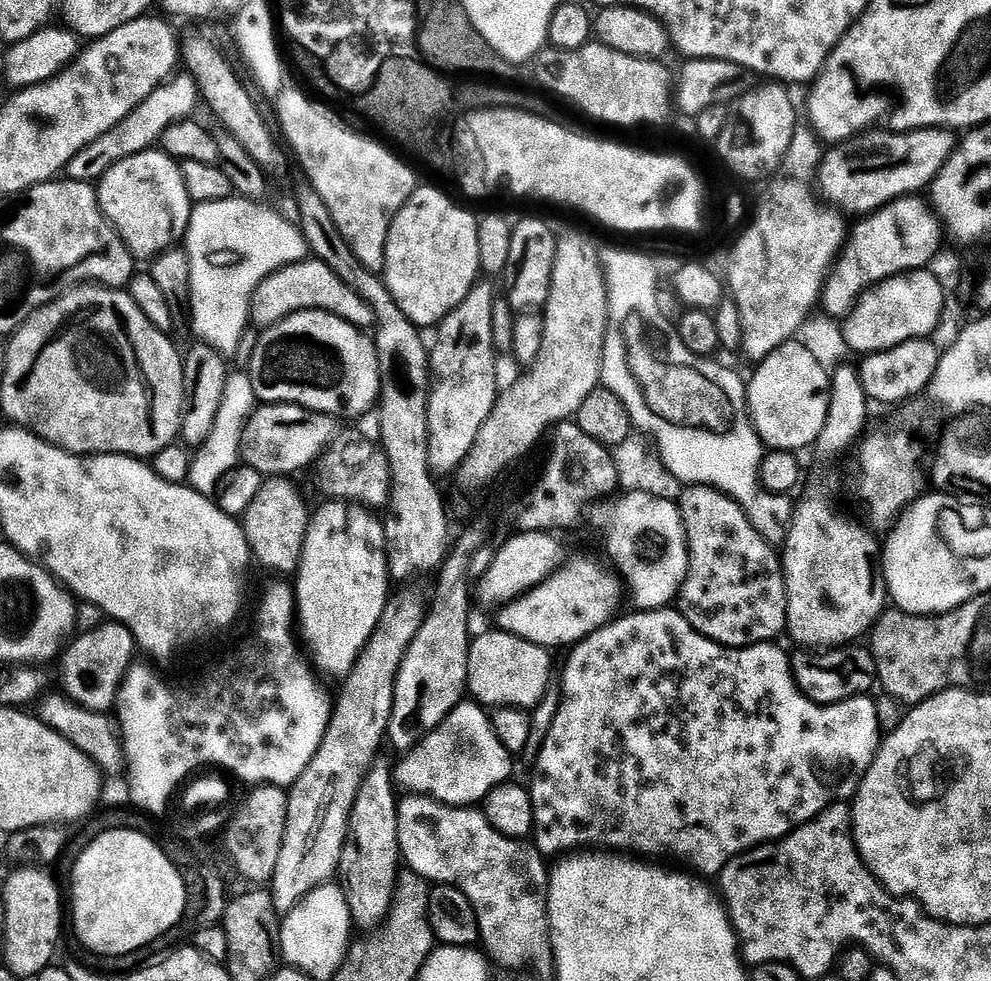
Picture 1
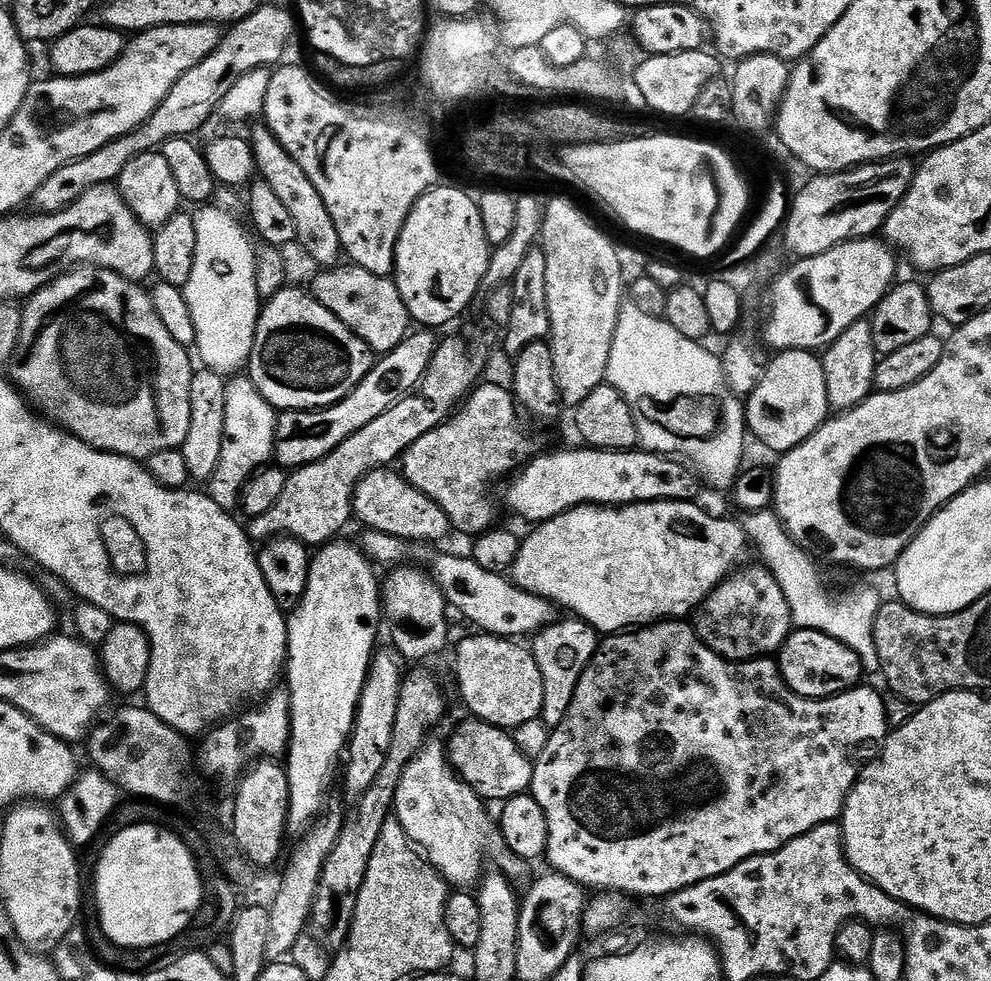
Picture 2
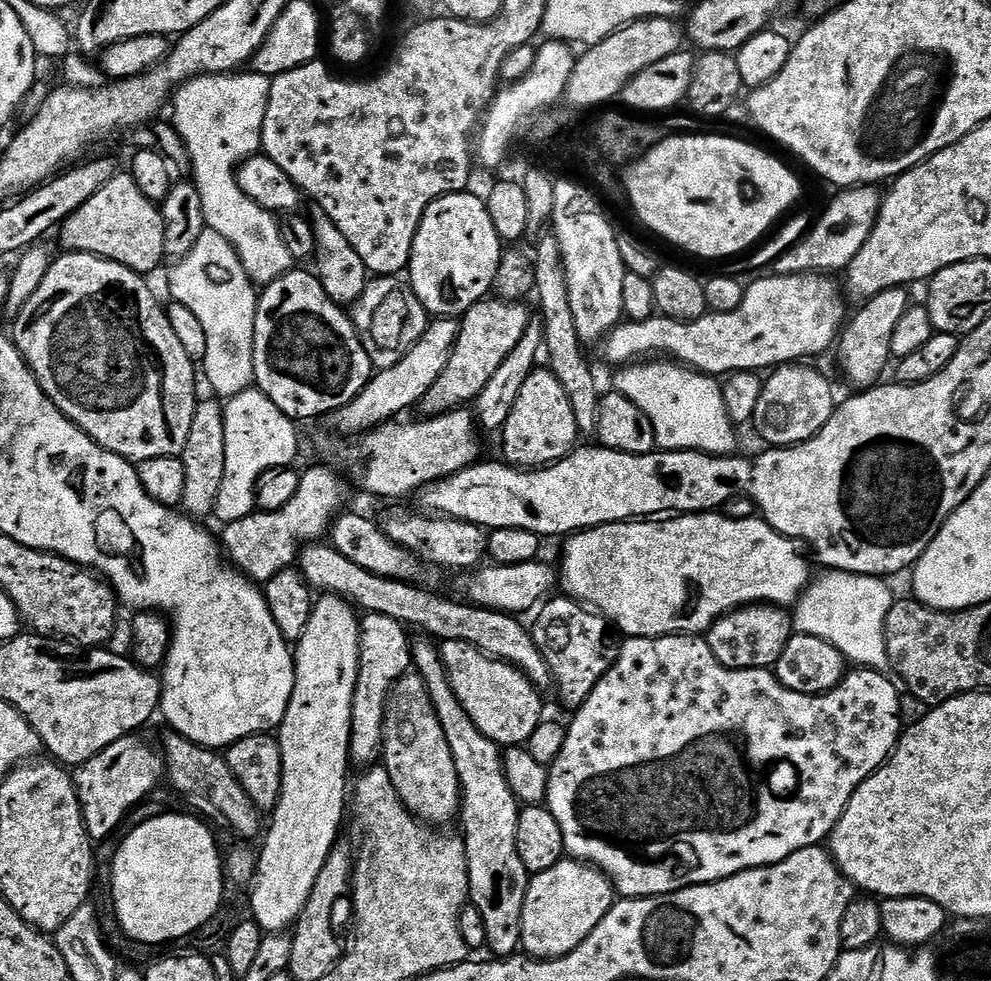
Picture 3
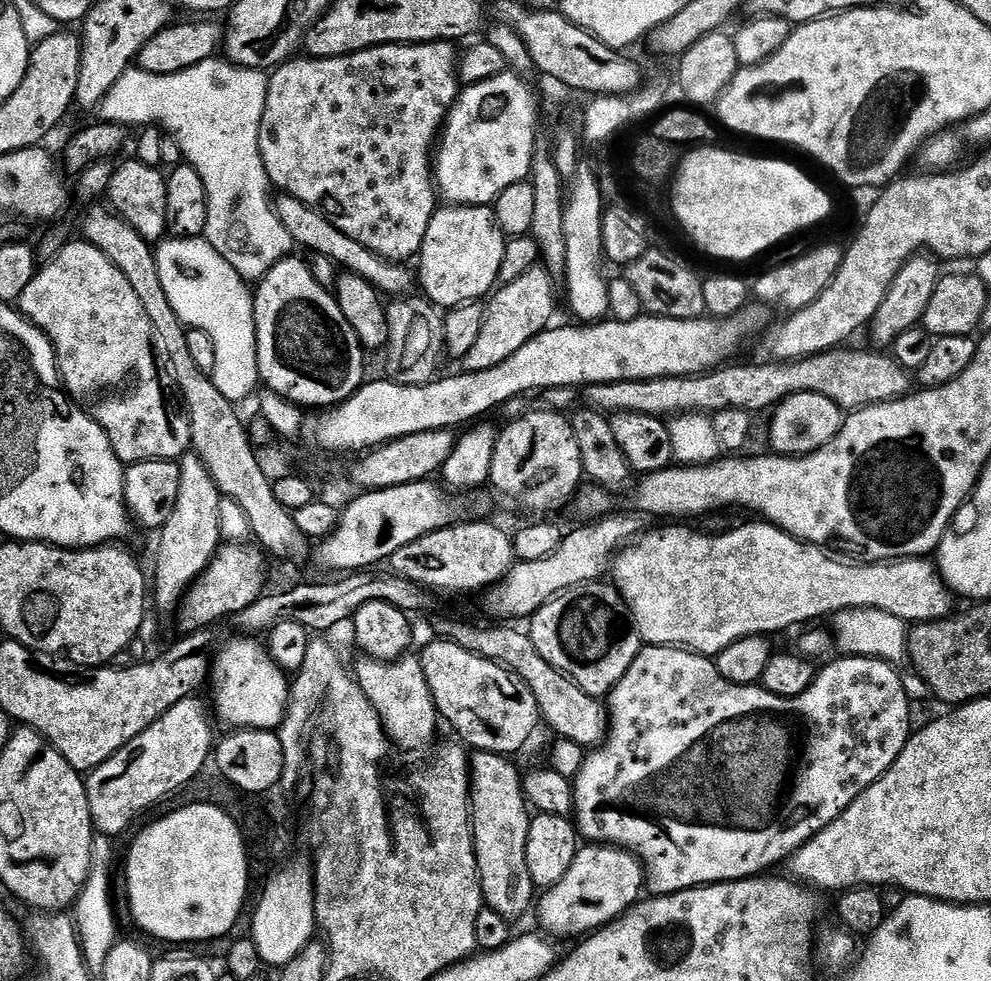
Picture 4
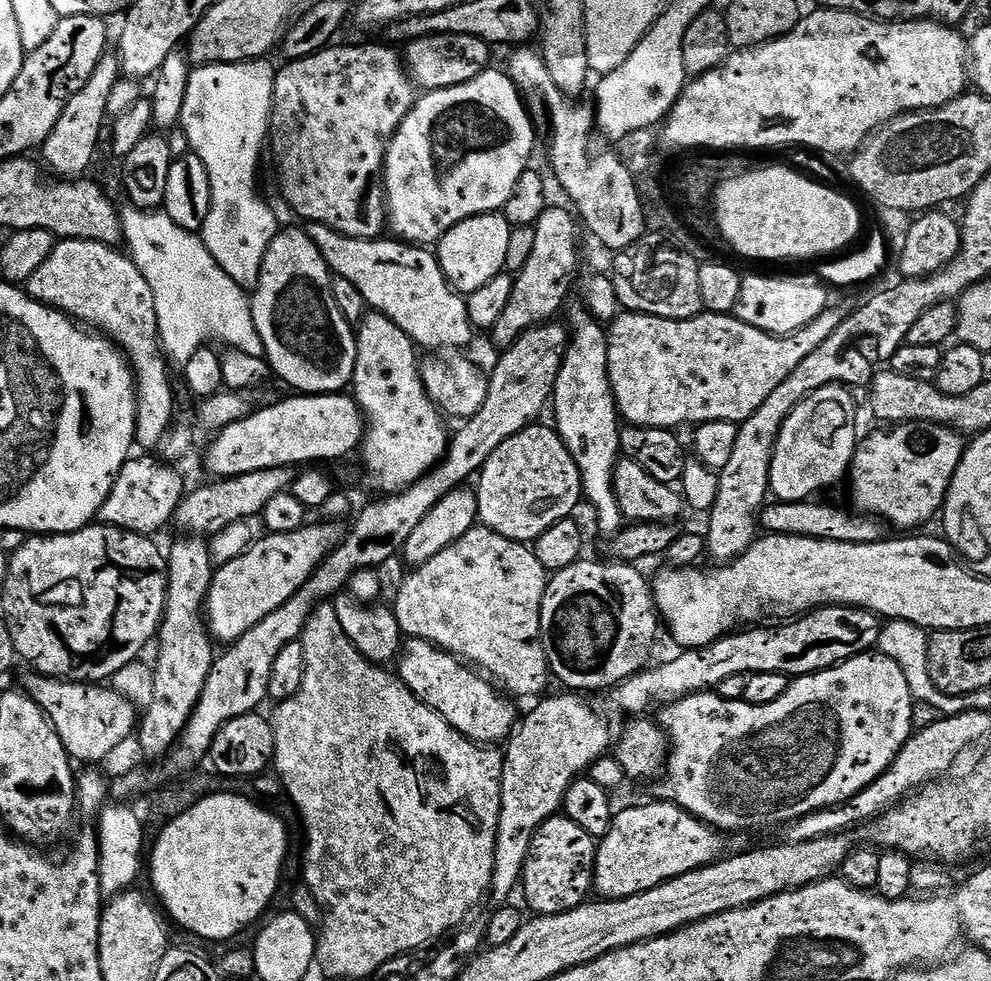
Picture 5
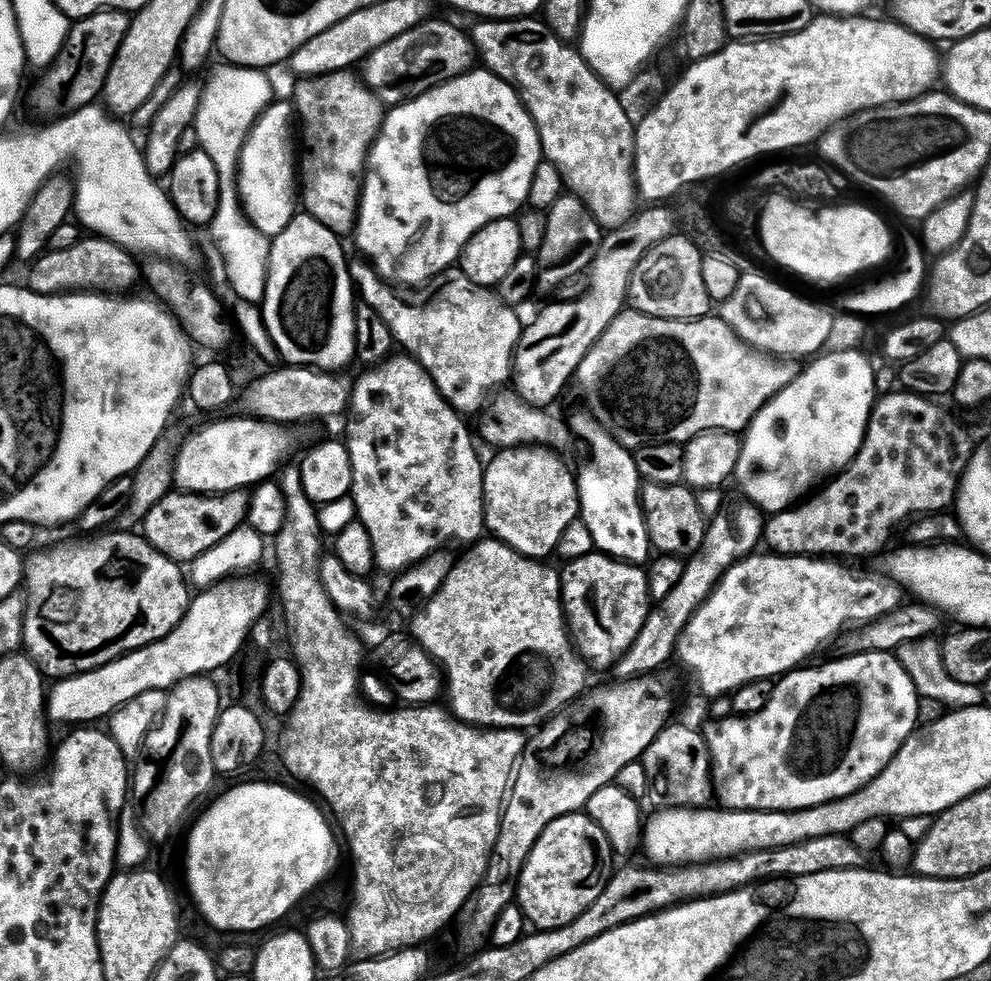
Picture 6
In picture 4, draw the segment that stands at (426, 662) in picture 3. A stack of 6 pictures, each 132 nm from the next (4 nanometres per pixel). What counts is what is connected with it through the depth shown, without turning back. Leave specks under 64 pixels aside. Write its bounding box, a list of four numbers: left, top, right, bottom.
[469,751,536,921]

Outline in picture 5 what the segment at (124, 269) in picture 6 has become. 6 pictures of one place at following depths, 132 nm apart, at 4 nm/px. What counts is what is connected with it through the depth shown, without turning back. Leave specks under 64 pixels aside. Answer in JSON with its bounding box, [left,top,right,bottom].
[26,240,176,430]

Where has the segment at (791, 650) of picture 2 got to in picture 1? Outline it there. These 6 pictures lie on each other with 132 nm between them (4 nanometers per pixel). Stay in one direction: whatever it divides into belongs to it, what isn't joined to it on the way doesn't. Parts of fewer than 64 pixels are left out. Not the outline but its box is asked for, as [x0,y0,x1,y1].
[792,646,877,704]

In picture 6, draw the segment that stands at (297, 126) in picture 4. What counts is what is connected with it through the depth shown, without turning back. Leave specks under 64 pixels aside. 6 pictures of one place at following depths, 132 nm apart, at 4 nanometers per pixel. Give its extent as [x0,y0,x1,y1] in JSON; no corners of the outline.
[294,70,386,238]

